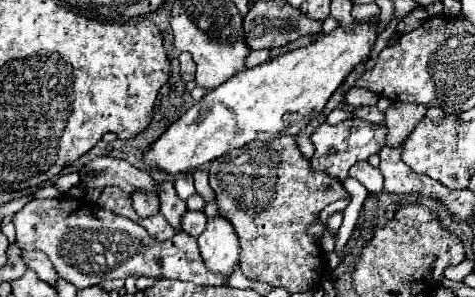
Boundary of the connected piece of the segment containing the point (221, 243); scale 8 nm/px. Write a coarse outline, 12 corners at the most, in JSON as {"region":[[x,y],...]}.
{"region":[[226,217],[208,219],[198,247],[210,271],[232,275],[240,257]]}

